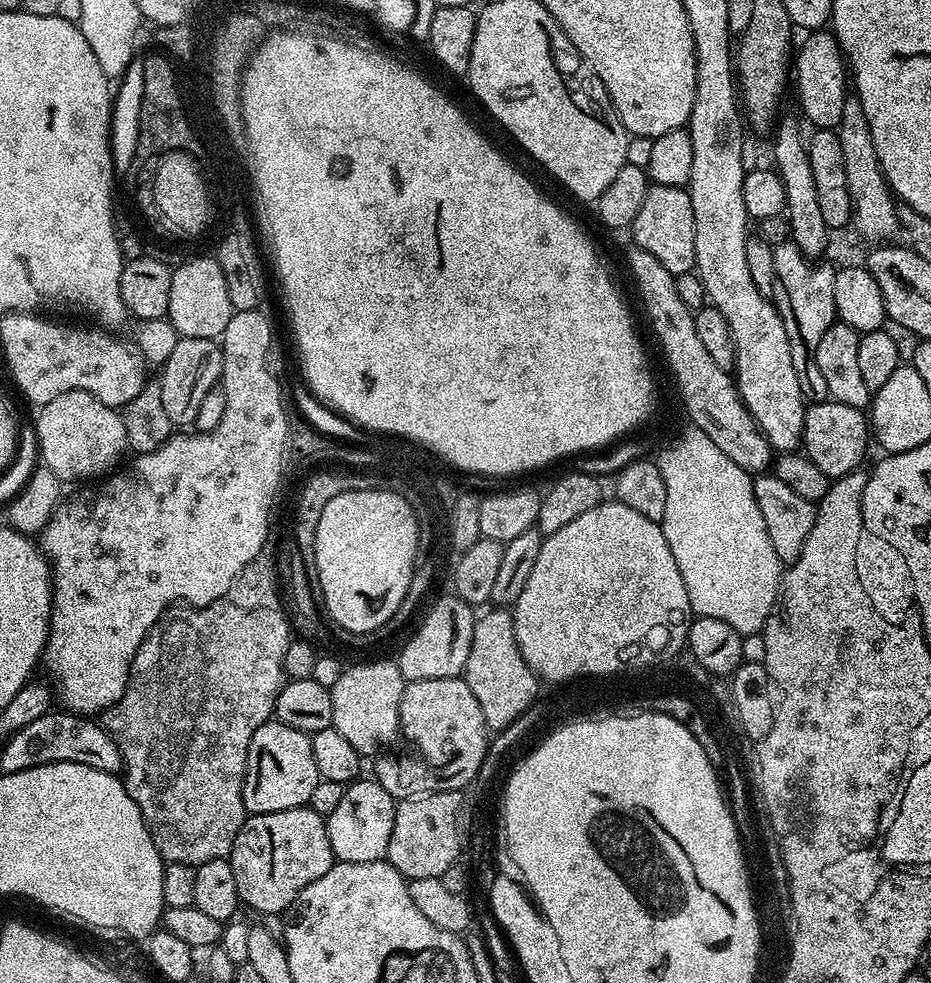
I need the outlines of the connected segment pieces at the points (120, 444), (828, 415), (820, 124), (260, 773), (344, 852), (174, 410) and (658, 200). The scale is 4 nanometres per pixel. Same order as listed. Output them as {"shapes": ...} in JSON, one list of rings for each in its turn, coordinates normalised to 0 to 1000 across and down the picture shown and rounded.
{"shapes":[[[[72,398],[44,412],[39,427],[39,444],[46,473],[67,490],[111,485],[136,455],[132,422],[92,398]]],[[[893,405],[865,414],[861,459],[883,482],[897,486],[921,479],[932,460],[932,448],[934,452],[934,427],[925,416],[904,413],[904,409]]],[[[872,31],[864,42],[858,42],[853,53],[853,90],[859,110],[870,125],[881,132],[897,132],[904,124],[904,108],[913,97],[913,73],[902,44],[889,31]]],[[[295,730],[273,743],[262,788],[263,827],[298,826],[328,821],[343,795],[344,788],[342,779],[337,779],[337,763],[332,746],[316,743],[316,739],[307,739]]],[[[383,791],[371,801],[359,828],[350,832],[357,869],[366,879],[402,877],[417,870],[426,815],[403,791],[391,792]]],[[[221,344],[190,345],[183,364],[171,375],[170,390],[174,397],[174,413],[186,434],[205,434],[213,421],[213,412],[228,395],[237,390],[241,380],[241,355],[232,346]]],[[[700,187],[694,197],[694,205],[690,205],[690,214],[685,214],[685,222],[681,222],[677,239],[682,251],[694,254],[694,258],[702,258],[702,262],[707,262],[707,267],[711,267],[711,271],[715,271],[723,281],[744,276],[748,272],[745,210],[738,190]]]]}

